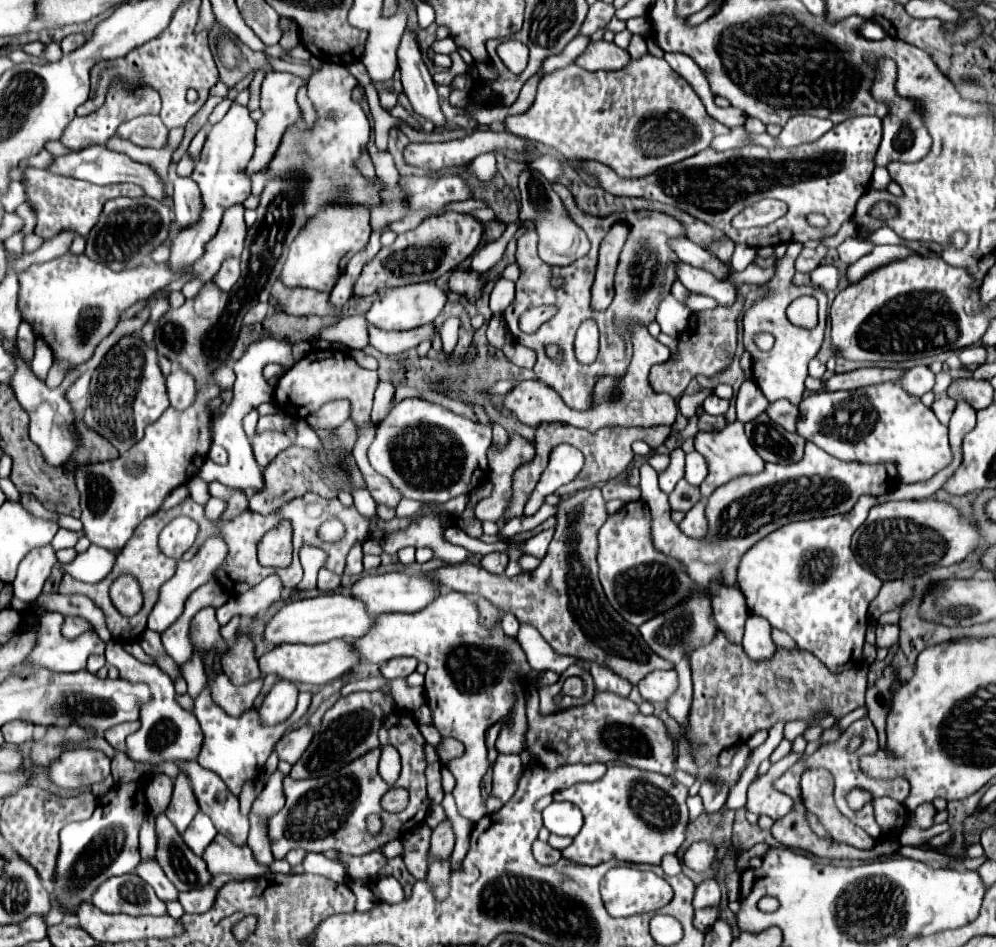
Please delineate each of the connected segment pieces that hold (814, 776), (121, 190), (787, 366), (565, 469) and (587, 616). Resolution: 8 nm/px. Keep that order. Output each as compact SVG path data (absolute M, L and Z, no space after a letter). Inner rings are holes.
M808 769L802 773L802 803L818 817L820 825L830 833L832 839L848 843L858 849L876 847L878 839L868 837L860 827L850 823L834 805L834 781L826 769Z
M26 169L26 179L24 179L24 187L26 187L26 197L28 201L34 205L36 213L38 213L38 225L34 229L34 233L42 235L44 239L54 237L56 233L60 233L62 229L74 229L80 235L86 235L98 221L98 215L104 207L104 203L108 199L114 197L140 197L144 195L144 191L138 185L132 183L122 183L122 185L106 185L106 187L98 187L86 181L78 181L78 179L70 179L58 173L48 173L42 169Z
M790 243L788 245L788 253L786 257L776 261L776 271L772 275L772 279L766 283L766 295L758 301L754 301L754 305L750 309L744 311L744 319L742 319L742 327L744 327L744 349L752 355L752 377L758 383L758 387L762 389L762 393L768 397L768 401L776 401L776 399L788 399L790 403L798 405L802 401L804 395L804 379L808 377L808 363L810 359L816 357L816 353L820 351L822 339L824 339L824 329L826 329L826 317L828 317L828 305L826 305L826 293L818 287L798 287L792 283L792 275L794 275L794 261L798 257L798 253L802 251L802 243ZM800 295L812 295L818 301L820 307L820 321L814 329L802 329L796 327L788 321L786 317L786 307ZM756 333L772 333L776 343L770 351L760 351L756 349L752 337Z
M558 445L552 455L550 455L550 463L546 467L546 471L542 473L536 489L530 493L528 497L528 505L524 507L524 515L534 515L544 497L554 493L560 485L570 483L582 469L584 463L584 455L572 447L572 445Z
M580 489L556 505L556 533L546 557L532 573L520 573L508 579L506 575L488 573L480 565L462 563L456 567L444 565L426 575L436 577L444 589L480 595L500 611L512 613L518 623L536 627L554 653L594 661L614 673L620 673L620 677L630 683L638 683L646 673L658 667L662 669L662 657L652 653L638 627L624 621L620 613L612 609L602 591L596 563L596 533L604 525L606 517L606 503L600 489Z

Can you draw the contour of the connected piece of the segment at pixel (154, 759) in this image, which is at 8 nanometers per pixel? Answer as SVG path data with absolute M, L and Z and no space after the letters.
M112 639L106 645L106 663L116 665L120 669L120 677L124 677L132 683L134 681L150 681L150 689L154 695L154 699L150 703L146 703L140 711L142 727L136 733L126 737L126 755L136 763L148 763L150 767L158 767L164 761L196 759L200 753L200 745L202 745L200 723L196 721L196 717L192 717L190 711L184 711L176 703L176 691L174 691L172 679L166 673L162 673L156 665L146 665L146 663L140 663L138 659L134 659L128 651L124 651L120 641L116 641L116 639Z

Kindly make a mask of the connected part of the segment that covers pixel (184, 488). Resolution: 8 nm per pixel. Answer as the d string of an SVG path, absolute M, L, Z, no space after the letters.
M186 483L186 485L180 485L178 489L174 489L174 491L164 499L164 505L160 507L160 511L174 509L176 505L180 505L180 501L184 501L184 497L190 497L190 493L188 493L188 483Z

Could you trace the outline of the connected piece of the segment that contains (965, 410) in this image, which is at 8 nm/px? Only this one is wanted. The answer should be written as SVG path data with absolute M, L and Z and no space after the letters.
M958 401L950 419L950 443L954 461L930 481L900 485L884 497L860 497L850 513L840 517L820 517L812 521L794 521L776 529L776 533L760 539L738 565L738 587L746 597L752 615L768 619L774 629L786 631L800 649L812 651L832 673L840 673L862 661L864 633L868 627L868 605L878 595L882 581L862 569L852 551L850 537L866 521L868 509L892 499L928 499L960 465L962 437L974 427L976 411Z

